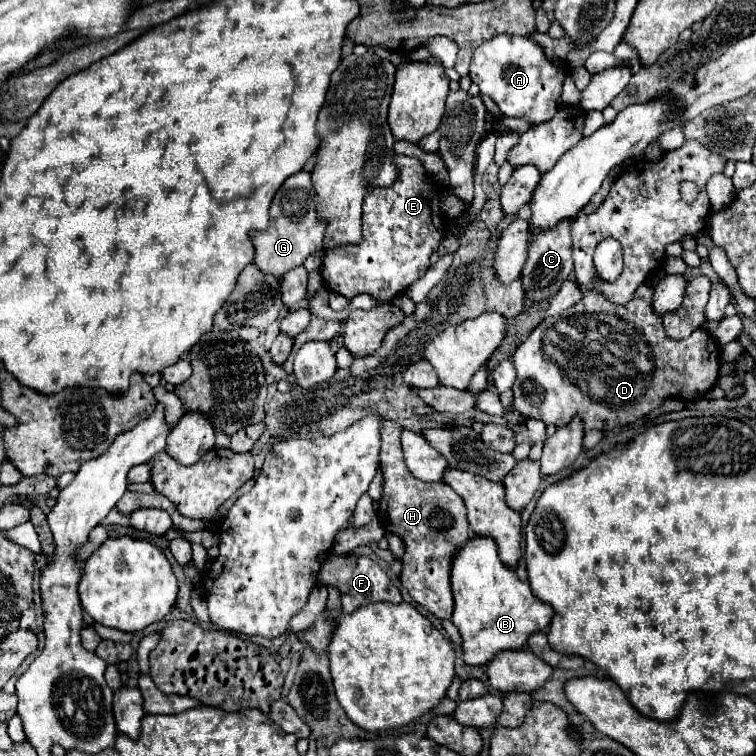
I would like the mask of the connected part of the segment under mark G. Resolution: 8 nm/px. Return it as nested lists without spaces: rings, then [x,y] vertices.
[[[300,170],[298,174],[290,176],[276,192],[272,206],[270,206],[268,230],[266,232],[250,232],[250,240],[256,248],[254,264],[264,274],[282,278],[288,270],[302,266],[308,256],[312,256],[314,252],[320,252],[324,248],[324,234],[326,234],[326,226],[324,226],[324,222],[320,222],[316,218],[310,174]]]

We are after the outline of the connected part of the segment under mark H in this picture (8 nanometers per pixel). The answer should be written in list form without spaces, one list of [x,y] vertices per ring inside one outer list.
[[[386,420],[380,426],[380,468],[384,474],[384,492],[378,504],[378,520],[386,532],[402,538],[406,552],[402,556],[400,580],[408,588],[410,596],[430,610],[436,618],[444,620],[452,616],[454,598],[450,586],[452,558],[470,540],[466,506],[464,500],[446,482],[420,482],[412,476],[404,462],[400,434],[402,426],[398,422]]]

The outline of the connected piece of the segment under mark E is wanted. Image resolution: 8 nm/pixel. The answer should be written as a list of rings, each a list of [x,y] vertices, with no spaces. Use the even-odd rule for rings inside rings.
[[[396,156],[396,164],[400,166],[400,178],[388,186],[368,194],[364,200],[364,216],[362,216],[362,234],[364,240],[360,244],[342,246],[336,250],[326,252],[322,264],[322,278],[328,290],[342,294],[344,298],[352,300],[358,294],[370,294],[380,302],[392,302],[394,296],[404,292],[412,282],[416,282],[428,268],[430,256],[438,250],[440,240],[444,236],[444,216],[440,212],[440,192],[432,180],[424,174],[424,166],[408,156]]]

